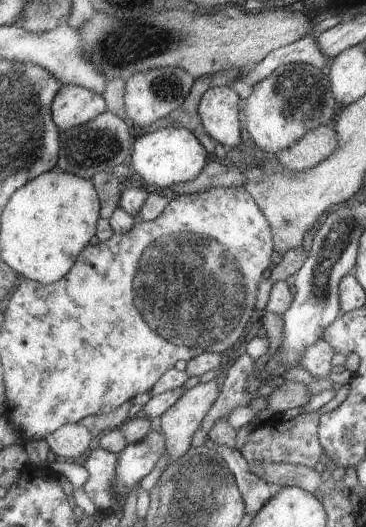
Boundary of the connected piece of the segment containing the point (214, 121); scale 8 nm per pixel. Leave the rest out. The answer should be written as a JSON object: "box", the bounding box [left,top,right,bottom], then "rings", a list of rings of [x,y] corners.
{"box":[199,85,243,145],"rings":[[[231,85],[215,87],[201,97],[199,113],[201,125],[205,127],[207,135],[221,145],[239,145],[241,143],[241,107],[243,99],[237,95]]]}

